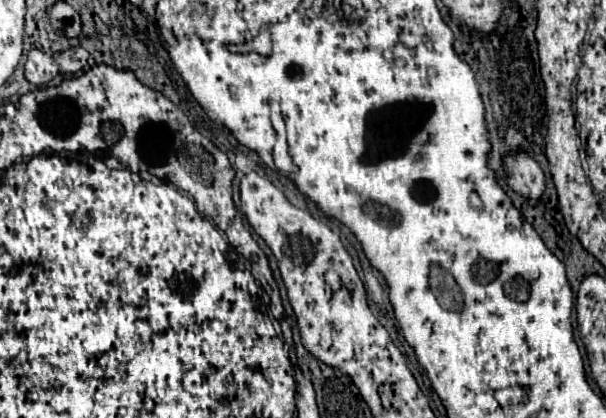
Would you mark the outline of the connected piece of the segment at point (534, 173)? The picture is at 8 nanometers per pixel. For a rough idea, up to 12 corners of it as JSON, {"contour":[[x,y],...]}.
{"contour":[[526,153],[506,157],[508,185],[536,203],[544,173]]}

